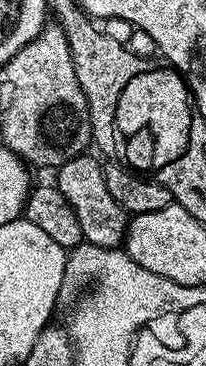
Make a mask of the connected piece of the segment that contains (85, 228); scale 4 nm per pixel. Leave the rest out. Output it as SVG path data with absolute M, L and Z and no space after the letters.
M80 155L69 159L69 163L60 165L57 170L57 187L65 199L69 199L69 207L73 207L77 215L77 223L81 223L81 235L89 245L101 247L104 251L115 251L124 244L129 224L129 214L109 195L109 187L105 187L103 165L98 156Z

